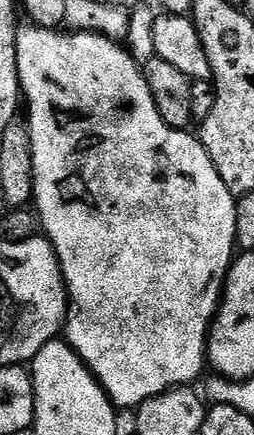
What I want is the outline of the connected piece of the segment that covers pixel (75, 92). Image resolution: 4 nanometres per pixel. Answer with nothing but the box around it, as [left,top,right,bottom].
[17,24,237,410]

